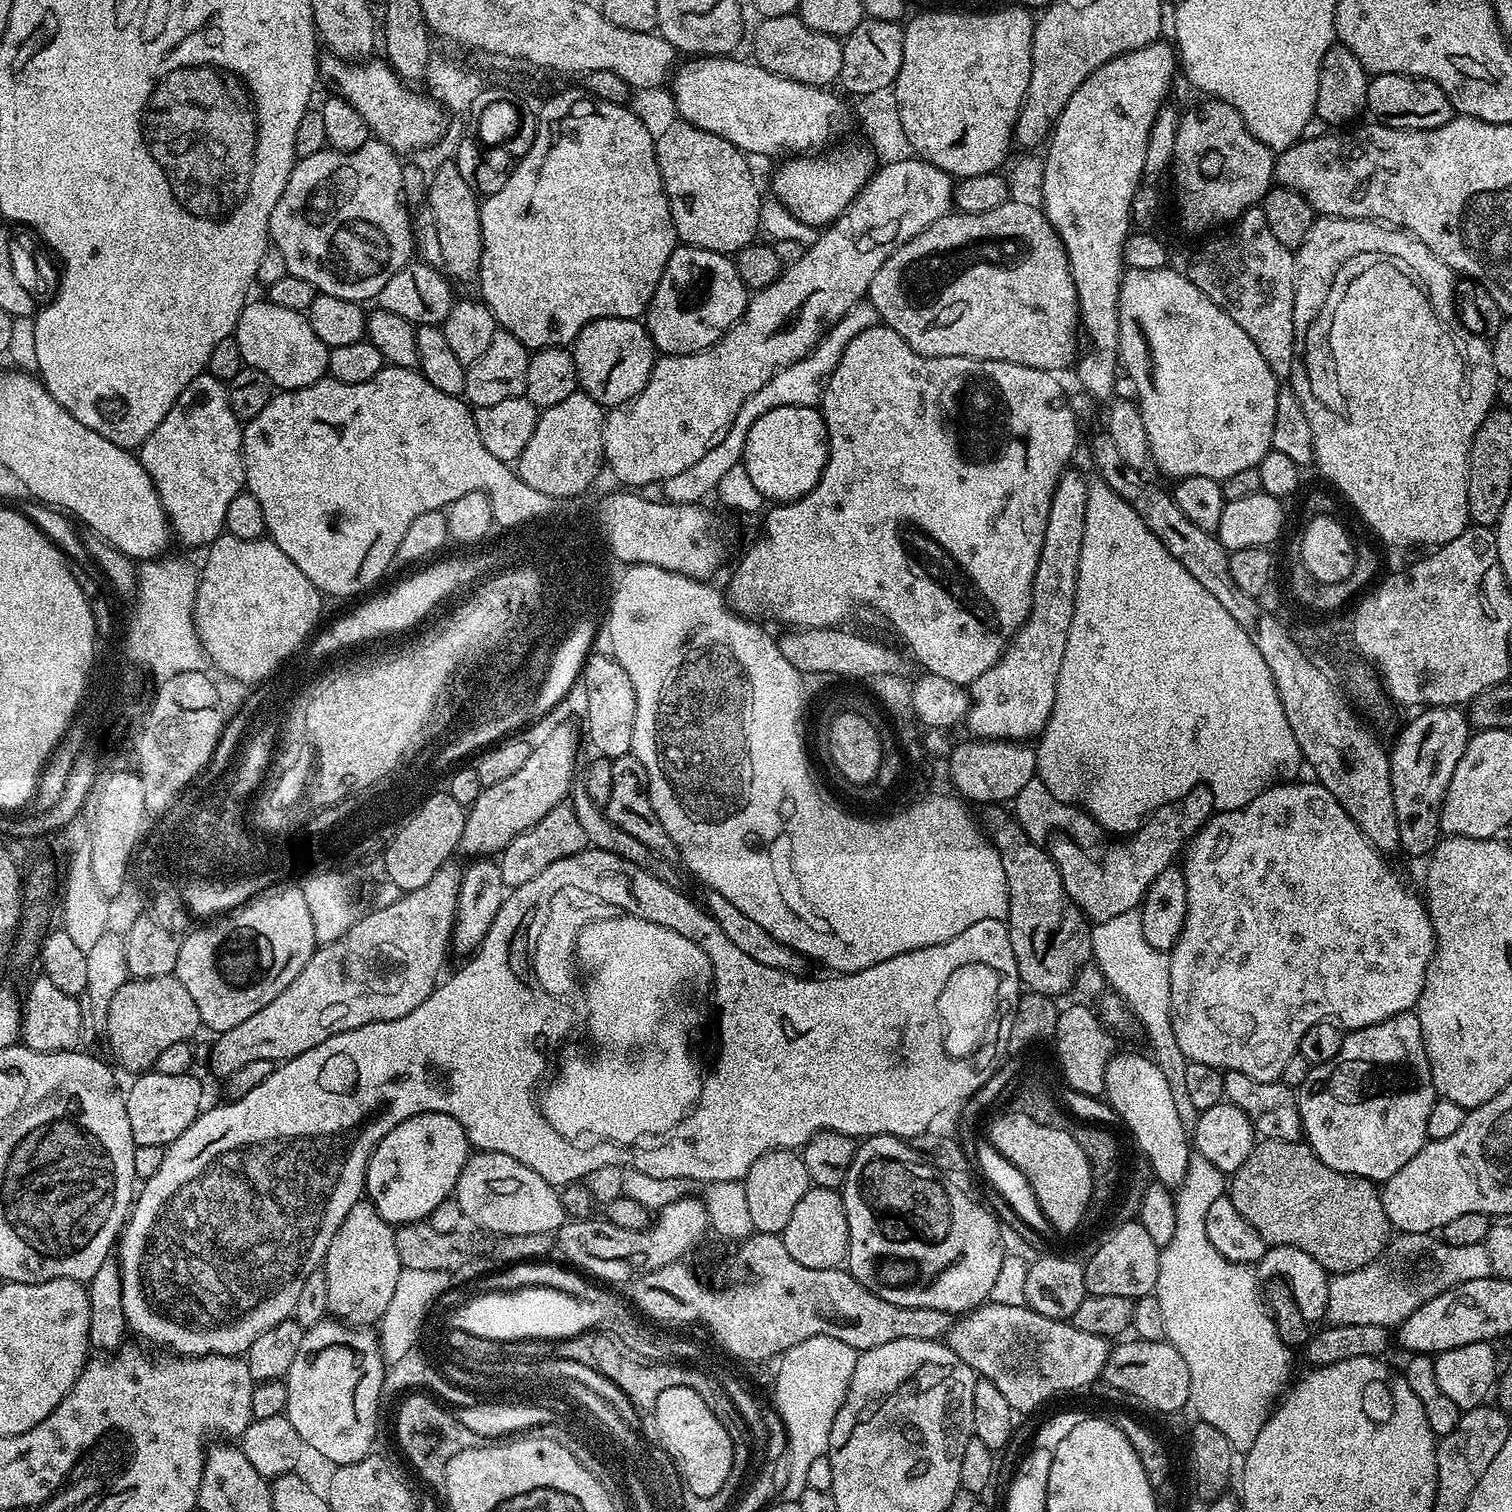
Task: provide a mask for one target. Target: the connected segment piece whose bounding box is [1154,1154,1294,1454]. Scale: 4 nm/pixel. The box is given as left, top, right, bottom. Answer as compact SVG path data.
M1189 1155L1186 1178L1182 1178L1174 1194L1174 1238L1170 1238L1170 1242L1166 1242L1166 1246L1160 1249L1158 1282L1154 1295L1158 1298L1158 1306L1162 1306L1167 1343L1172 1344L1178 1354L1182 1354L1186 1370L1190 1370L1188 1402L1191 1411L1196 1411L1203 1423L1215 1426L1221 1434L1226 1434L1226 1442L1230 1442L1233 1453L1247 1454L1250 1446L1254 1446L1254 1438L1258 1438L1262 1426L1268 1421L1278 1397L1289 1383L1288 1375L1292 1372L1294 1352L1282 1342L1282 1338L1278 1338L1276 1321L1272 1319L1262 1299L1257 1273L1247 1264L1235 1264L1222 1258L1222 1254L1214 1250L1210 1238L1206 1238L1206 1214L1214 1198L1225 1195L1225 1192L1225 1173L1220 1172L1218 1166L1210 1166L1206 1158Z

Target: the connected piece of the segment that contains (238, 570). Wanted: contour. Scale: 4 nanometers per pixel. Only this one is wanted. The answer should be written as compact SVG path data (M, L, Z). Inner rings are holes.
M221 534L207 549L208 557L204 560L204 568L199 569L200 585L196 591L196 601L192 617L196 623L196 633L204 647L205 657L213 659L220 668L228 668L232 676L244 676L244 680L252 680L252 676L264 676L272 664L276 664L288 653L288 647L296 644L296 639L307 641L313 635L316 623L320 620L320 600L322 594L278 550L271 538L247 540Z

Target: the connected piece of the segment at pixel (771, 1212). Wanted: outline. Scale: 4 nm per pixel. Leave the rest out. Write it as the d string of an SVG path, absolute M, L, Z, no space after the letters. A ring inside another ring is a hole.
M786 1148L762 1154L762 1158L758 1158L754 1166L750 1166L742 1183L746 1190L746 1203L750 1209L753 1229L777 1234L783 1233L786 1222L790 1222L790 1214L794 1214L794 1206L798 1206L802 1194L806 1194L810 1187L803 1155Z

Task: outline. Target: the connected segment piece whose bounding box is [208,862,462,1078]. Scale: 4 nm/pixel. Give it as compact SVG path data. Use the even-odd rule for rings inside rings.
M456 862L443 864L438 874L426 882L426 886L403 893L398 902L390 902L390 906L376 906L373 912L365 911L350 926L350 930L338 938L338 942L319 945L310 962L302 966L302 974L298 974L298 978L294 978L294 982L290 982L290 986L286 986L274 1002L266 1002L258 1014L250 1014L246 1022L238 1022L238 1026L230 1026L230 1030L215 1037L212 1053L208 1056L213 1074L227 1078L255 1061L283 1062L298 1058L298 1054L314 1050L314 1046L326 1042L326 1038L334 1038L334 1034L342 1034L370 1022L402 1018L410 1014L410 1010L422 1006L422 1002L426 1002L426 998L430 998L436 989L442 976L440 971L444 968L444 959L448 956L448 950L450 952L461 875L461 865L456 865Z

